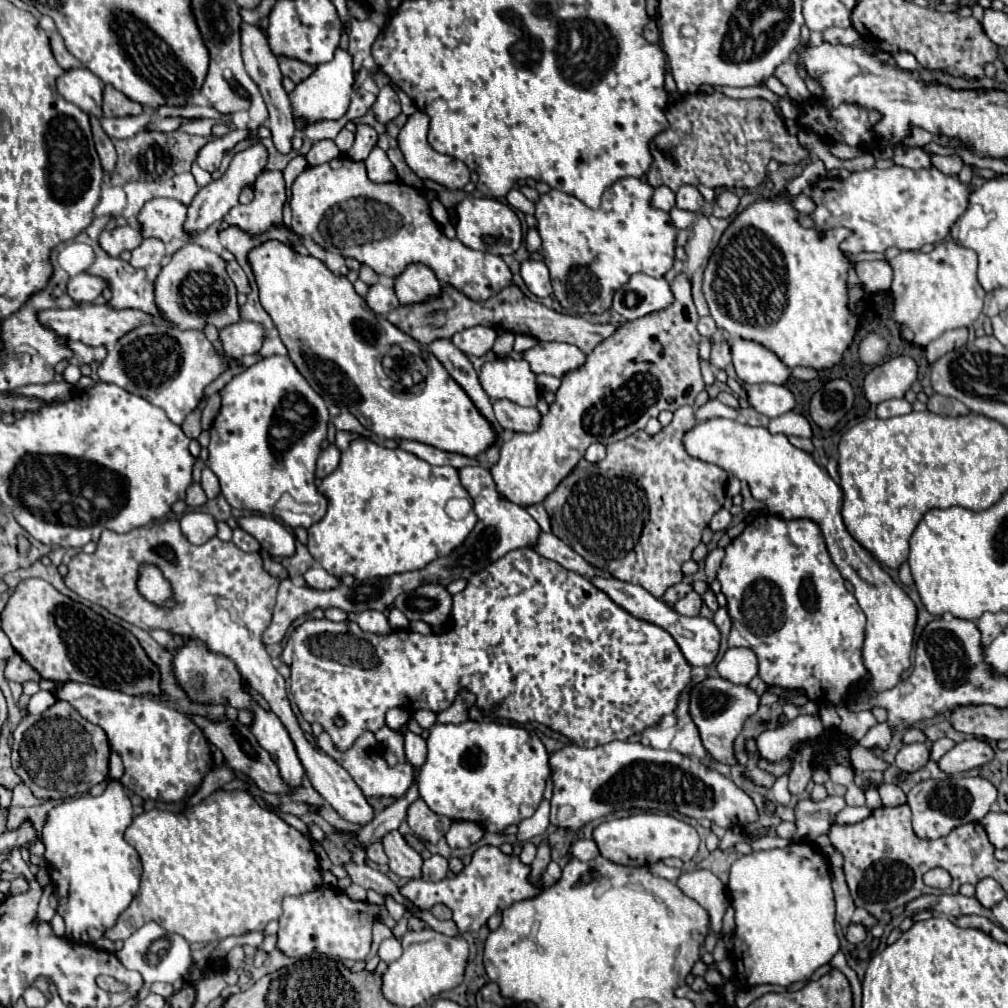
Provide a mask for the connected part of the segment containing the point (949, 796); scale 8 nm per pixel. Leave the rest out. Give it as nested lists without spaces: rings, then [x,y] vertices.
[[[947,777],[937,781],[929,779],[917,783],[907,795],[915,835],[923,839],[937,839],[947,835],[951,829],[959,825],[981,821],[989,813],[995,799],[997,799],[997,789],[993,787],[993,783],[989,783],[983,777]]]

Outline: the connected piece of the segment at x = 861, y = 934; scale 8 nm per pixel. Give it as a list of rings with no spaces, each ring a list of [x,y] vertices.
[[[849,925],[847,927],[847,933],[845,933],[845,937],[847,937],[847,941],[849,943],[853,943],[853,945],[857,945],[857,943],[861,943],[863,939],[865,939],[865,927],[863,925]]]

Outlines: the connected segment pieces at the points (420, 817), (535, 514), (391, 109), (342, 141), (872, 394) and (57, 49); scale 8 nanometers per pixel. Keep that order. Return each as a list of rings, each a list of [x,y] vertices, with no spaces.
[[[421,797],[409,805],[409,809],[407,809],[407,823],[413,829],[413,833],[417,833],[421,839],[425,839],[429,843],[437,843],[451,827],[447,823],[447,819],[435,815],[423,803]]]
[[[535,505],[535,507],[527,507],[527,513],[539,523],[539,527],[541,527],[541,531],[545,531],[545,533],[551,533],[551,523],[549,523],[549,515],[547,515],[547,511],[545,511],[545,507],[543,505]]]
[[[385,85],[379,95],[377,95],[377,101],[373,103],[371,107],[375,111],[375,117],[379,123],[389,123],[393,121],[399,113],[401,113],[401,103],[399,103],[399,97],[395,93],[395,89],[391,85]]]
[[[346,128],[342,129],[337,135],[337,139],[335,139],[335,143],[337,143],[337,147],[339,147],[339,151],[341,153],[345,153],[345,151],[348,151],[355,139],[355,134]]]
[[[893,357],[877,365],[865,377],[863,389],[871,403],[883,403],[895,397],[905,397],[917,379],[917,365],[911,357]]]
[[[51,33],[51,49],[53,49],[53,55],[55,55],[57,63],[59,63],[65,71],[83,67],[83,63],[77,61],[77,59],[67,51],[67,47],[65,47],[65,43],[63,43],[63,39],[61,39],[59,33]]]

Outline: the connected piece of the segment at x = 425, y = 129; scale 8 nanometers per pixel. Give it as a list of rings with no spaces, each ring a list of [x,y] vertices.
[[[415,111],[413,115],[409,115],[409,121],[405,123],[405,127],[399,133],[399,149],[405,155],[407,165],[421,177],[421,179],[429,179],[435,181],[447,189],[463,189],[469,183],[469,169],[463,161],[451,157],[451,155],[443,155],[437,153],[431,143],[427,141],[427,133],[429,133],[429,115],[425,111]]]

